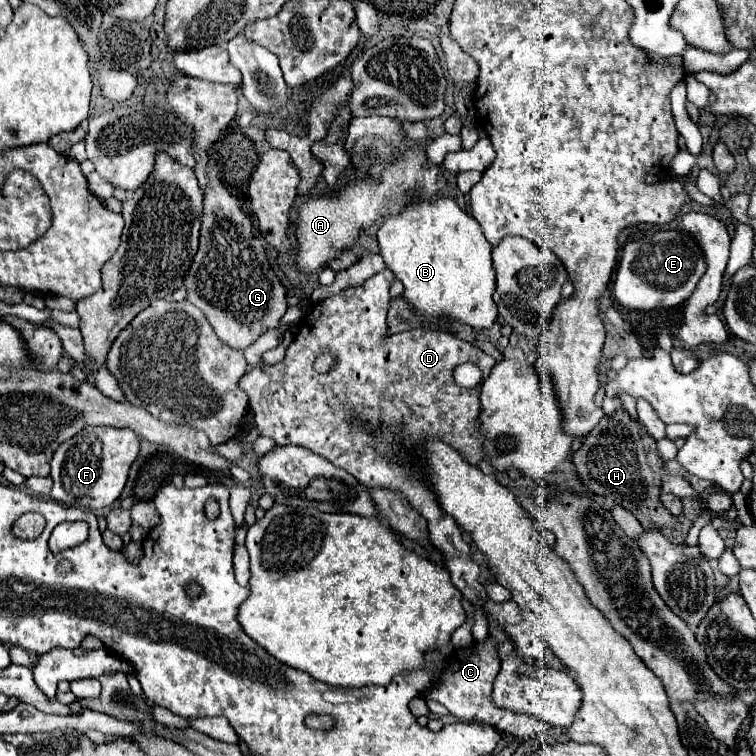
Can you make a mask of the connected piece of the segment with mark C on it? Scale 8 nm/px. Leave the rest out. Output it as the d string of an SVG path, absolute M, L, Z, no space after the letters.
M488 634L486 640L482 642L474 642L470 646L464 648L456 648L448 660L446 666L442 670L442 678L430 688L428 698L434 702L444 704L456 718L460 720L476 720L482 724L490 724L506 734L512 734L516 738L532 738L532 736L540 736L542 732L546 732L548 728L552 728L550 724L538 720L536 716L528 716L528 714L518 714L512 710L504 710L498 708L492 700L492 686L494 680L500 672L500 656L498 656L498 640Z

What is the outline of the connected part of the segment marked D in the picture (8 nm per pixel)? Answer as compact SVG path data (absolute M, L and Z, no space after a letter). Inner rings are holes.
M382 270L364 284L316 304L300 320L284 360L274 366L258 364L250 368L240 380L240 388L250 396L250 410L262 436L272 438L278 446L294 444L312 450L350 472L368 488L378 486L400 492L428 520L432 544L440 552L446 552L446 568L452 584L468 602L482 606L486 590L478 582L480 568L470 560L470 544L464 542L458 524L452 516L444 514L430 490L426 462L416 460L424 460L424 450L418 446L428 438L436 438L460 452L466 462L478 466L482 460L482 436L476 418L482 384L466 390L454 384L452 374L458 364L472 362L482 370L482 378L486 378L496 362L478 346L462 342L448 332L414 328L386 336L392 280L390 272ZM324 352L330 352L338 360L336 368L326 376L318 374L312 366ZM352 416L358 416L362 426L350 420ZM374 428L392 432L394 446L402 446L396 458L386 458L374 450L370 436Z

